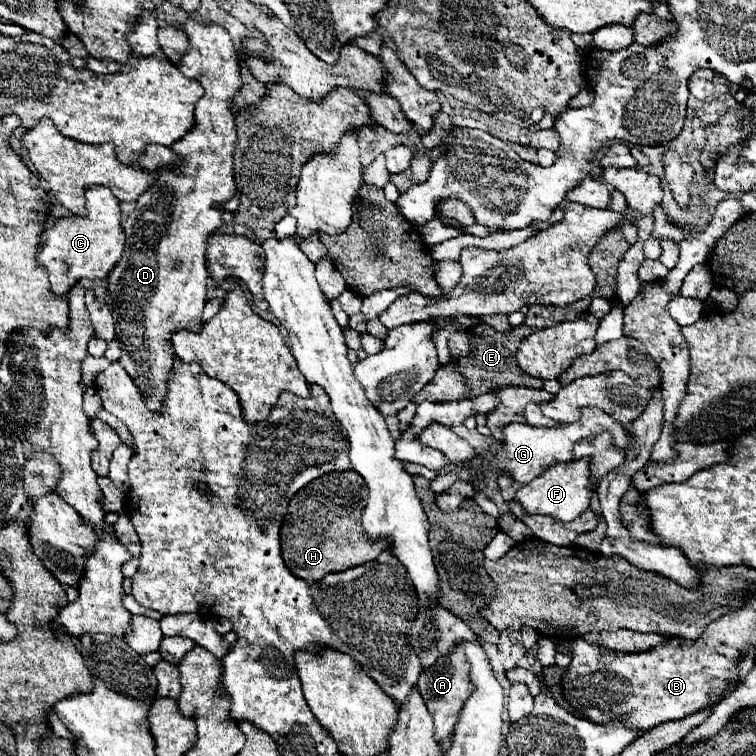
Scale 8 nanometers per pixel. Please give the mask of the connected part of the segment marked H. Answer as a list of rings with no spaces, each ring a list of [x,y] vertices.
[[[354,470],[330,472],[308,482],[294,494],[282,522],[282,558],[294,576],[316,582],[328,572],[342,572],[372,562],[388,550],[388,542],[372,542],[362,530],[362,506],[366,504],[366,482]]]

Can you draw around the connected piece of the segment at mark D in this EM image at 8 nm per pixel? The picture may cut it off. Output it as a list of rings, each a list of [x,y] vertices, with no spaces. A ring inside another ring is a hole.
[[[188,18],[188,20],[184,22],[184,32],[188,34],[190,46],[188,46],[188,50],[182,54],[182,60],[180,60],[180,64],[178,64],[178,70],[180,70],[184,76],[188,76],[188,78],[196,78],[196,80],[202,84],[202,88],[206,90],[204,96],[196,102],[196,112],[194,112],[194,114],[196,114],[196,124],[198,124],[198,126],[194,126],[184,138],[180,138],[178,142],[174,142],[174,144],[170,146],[170,150],[178,156],[178,160],[160,166],[160,176],[156,178],[154,186],[150,186],[150,190],[146,190],[146,192],[138,198],[134,212],[124,220],[126,252],[122,254],[120,268],[114,268],[114,270],[110,272],[110,278],[108,278],[108,282],[110,282],[108,288],[110,288],[112,300],[114,300],[112,316],[114,316],[114,322],[116,322],[116,336],[120,338],[120,346],[122,346],[120,364],[122,364],[124,370],[134,378],[134,382],[138,384],[138,388],[140,388],[142,394],[144,394],[146,406],[148,406],[150,410],[154,410],[154,412],[160,412],[160,408],[162,408],[160,402],[162,402],[162,398],[164,398],[164,394],[166,394],[166,380],[168,380],[168,372],[170,372],[170,368],[172,368],[170,364],[172,364],[174,350],[172,350],[170,346],[166,346],[166,342],[168,342],[170,336],[172,336],[174,332],[178,332],[178,330],[192,330],[192,332],[198,332],[198,330],[202,328],[202,324],[204,324],[204,320],[202,320],[202,310],[204,310],[204,304],[206,304],[206,286],[208,286],[206,242],[208,242],[208,236],[210,236],[214,230],[218,230],[218,228],[224,226],[224,220],[222,220],[222,216],[224,216],[224,204],[236,194],[236,182],[234,182],[234,170],[232,170],[232,162],[234,162],[232,154],[234,154],[234,148],[236,148],[236,126],[234,126],[234,114],[236,114],[236,112],[232,110],[232,102],[234,102],[236,92],[238,92],[240,86],[242,86],[242,82],[240,82],[238,54],[236,54],[236,50],[234,50],[234,46],[232,46],[230,34],[228,34],[228,30],[226,30],[224,26],[218,26],[218,24],[214,24],[214,22],[196,22],[196,20]],[[176,168],[178,168],[182,174],[176,174],[176,172],[174,172]]]

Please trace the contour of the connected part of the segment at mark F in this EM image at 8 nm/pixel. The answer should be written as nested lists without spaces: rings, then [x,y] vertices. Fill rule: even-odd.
[[[582,458],[582,460],[572,460],[572,462],[556,462],[552,466],[548,466],[538,478],[534,478],[530,484],[518,488],[514,500],[522,506],[522,510],[526,514],[544,514],[544,516],[552,516],[560,522],[572,522],[574,518],[578,518],[590,502],[590,458]]]

